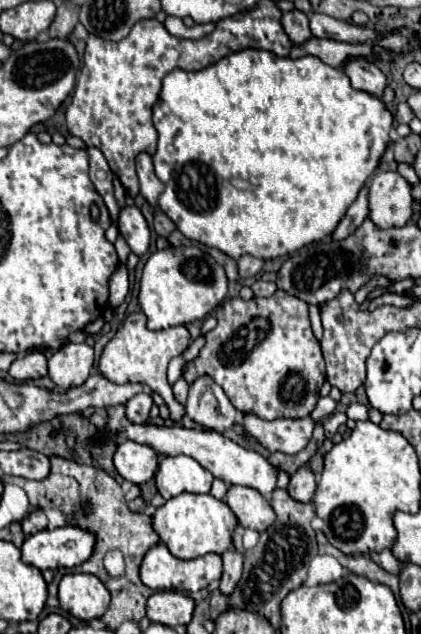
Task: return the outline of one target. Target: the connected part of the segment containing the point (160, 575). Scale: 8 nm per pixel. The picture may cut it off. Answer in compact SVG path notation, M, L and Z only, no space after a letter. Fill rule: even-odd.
M157 544L147 552L147 558L143 558L141 566L141 578L143 584L153 590L181 590L181 592L197 592L201 588L207 588L211 582L219 580L223 572L221 556L219 554L205 554L193 560L179 560L175 558L165 544Z

